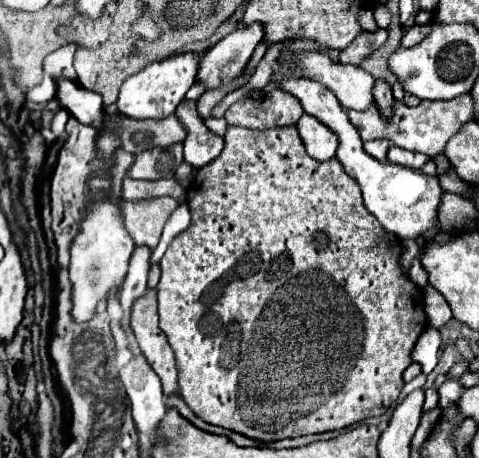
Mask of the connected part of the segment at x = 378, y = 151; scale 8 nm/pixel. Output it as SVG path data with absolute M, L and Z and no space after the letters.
M376 139L376 141L366 141L364 143L364 151L368 155L372 155L374 159L378 159L378 161L386 161L388 147L390 147L390 141L388 139Z

